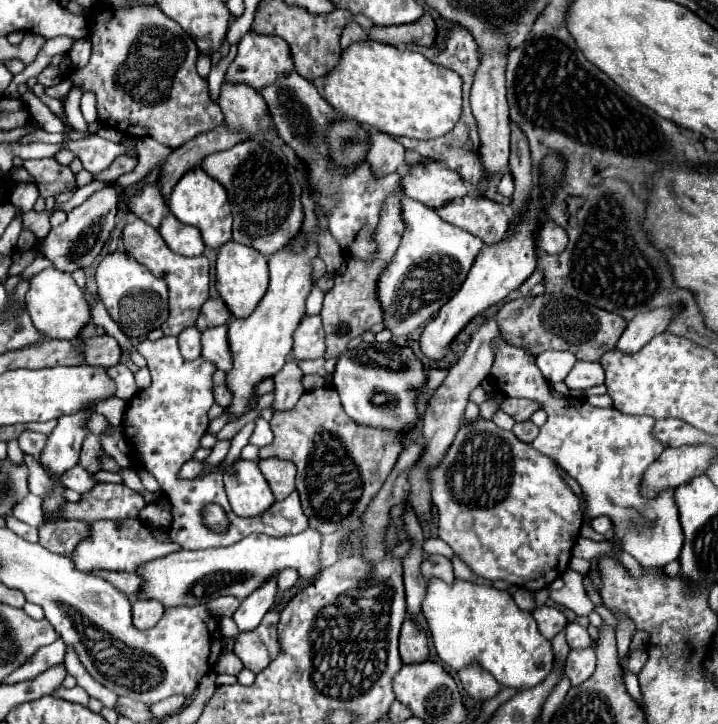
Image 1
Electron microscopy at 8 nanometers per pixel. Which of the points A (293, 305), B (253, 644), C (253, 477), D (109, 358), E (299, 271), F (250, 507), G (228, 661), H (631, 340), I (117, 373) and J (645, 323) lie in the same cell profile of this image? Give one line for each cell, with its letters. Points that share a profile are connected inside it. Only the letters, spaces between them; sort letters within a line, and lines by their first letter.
A E
B
C F
D
G
H J
I

